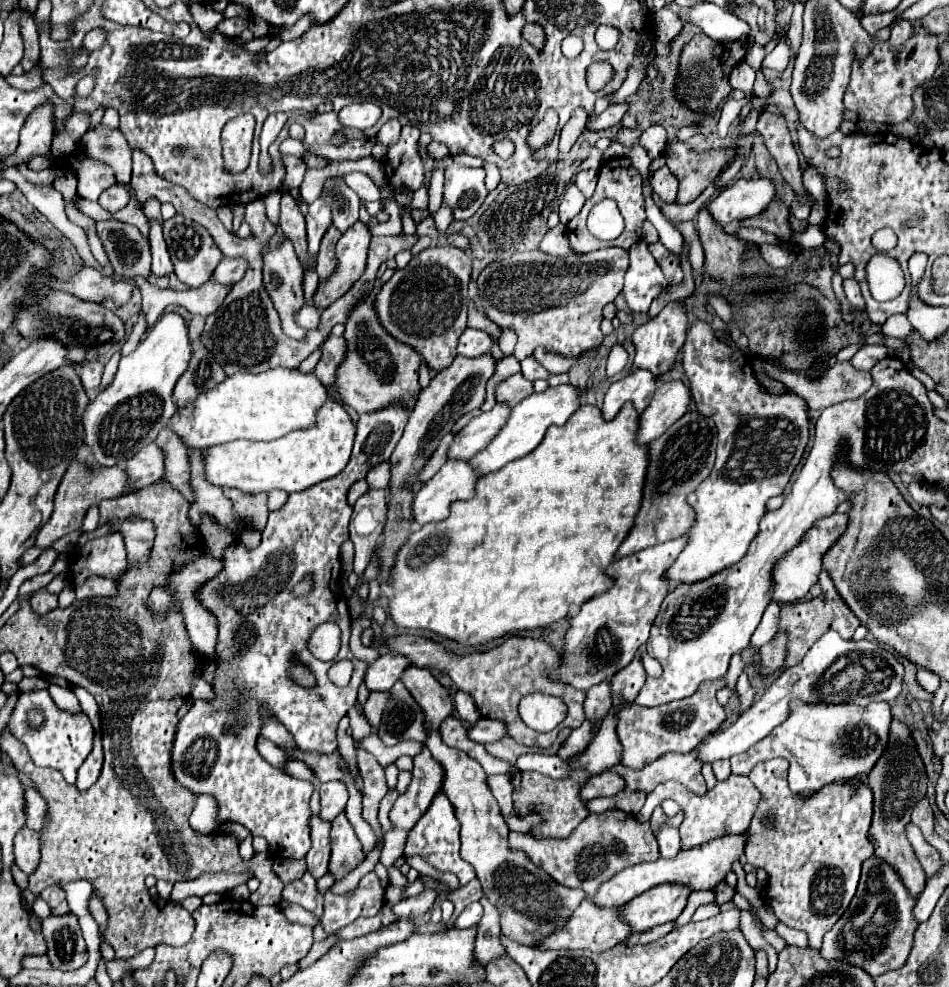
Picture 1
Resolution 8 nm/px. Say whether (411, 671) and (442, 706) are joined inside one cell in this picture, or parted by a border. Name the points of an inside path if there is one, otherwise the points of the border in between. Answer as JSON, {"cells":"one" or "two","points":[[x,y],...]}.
{"cells":"one","points":[[424,691]]}

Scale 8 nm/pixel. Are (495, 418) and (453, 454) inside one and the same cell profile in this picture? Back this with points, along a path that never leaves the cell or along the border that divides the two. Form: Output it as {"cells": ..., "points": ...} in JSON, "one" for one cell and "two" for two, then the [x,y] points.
{"cells":"one","points":[[485,433]]}

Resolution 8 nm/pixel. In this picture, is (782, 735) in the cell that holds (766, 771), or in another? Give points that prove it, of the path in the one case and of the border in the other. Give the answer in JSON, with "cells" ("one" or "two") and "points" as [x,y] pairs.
{"cells":"two","points":[[748,775],[758,762],[765,762],[775,757],[785,758],[789,762],[788,779],[790,790],[799,795]]}

